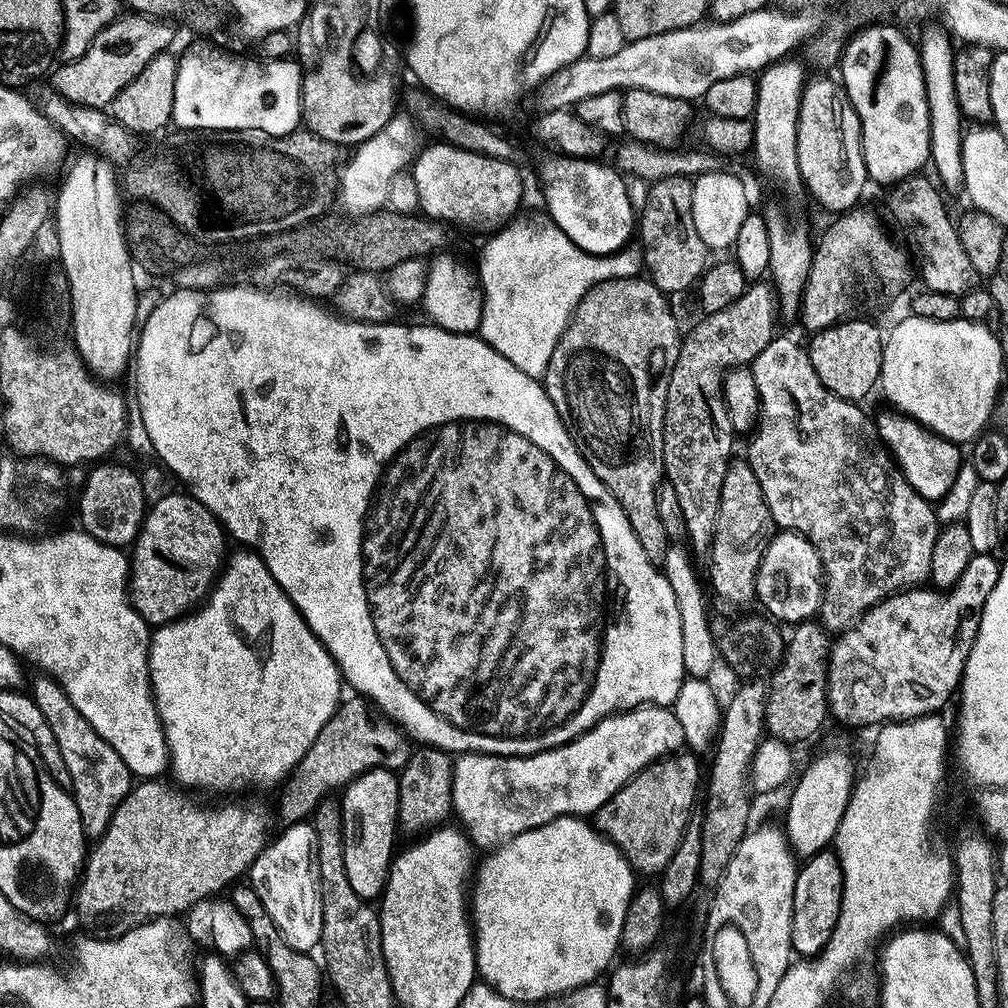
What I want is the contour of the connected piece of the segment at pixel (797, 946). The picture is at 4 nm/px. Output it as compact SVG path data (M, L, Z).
M825 850L799 869L794 886L794 918L792 919L792 951L797 957L821 956L838 926L840 902L844 897L844 875L835 851Z

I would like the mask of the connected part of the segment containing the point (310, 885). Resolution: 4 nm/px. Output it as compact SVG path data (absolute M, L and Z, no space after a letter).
M296 822L293 823L293 828L288 828L280 837L273 839L269 843L268 847L264 849L264 853L257 858L255 864L250 869L250 877L252 876L252 888L256 891L255 899L262 906L266 908L266 914L270 916L274 922L274 926L279 930L281 936L283 936L285 942L291 946L294 950L299 952L311 953L312 948L319 949L324 939L324 903L322 902L322 890L320 889L320 863L318 862L318 834L315 827L308 822Z

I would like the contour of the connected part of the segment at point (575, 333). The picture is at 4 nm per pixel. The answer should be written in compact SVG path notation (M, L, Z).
M636 279L607 280L605 284L598 284L590 289L584 301L576 308L572 321L556 348L604 348L604 352L620 356L620 360L624 360L624 368L628 368L628 372L636 376L636 396L640 396L640 404L636 404L636 408L665 408L671 374L682 356L680 328L672 321L671 314L666 309L660 308L661 293L657 292L651 283Z

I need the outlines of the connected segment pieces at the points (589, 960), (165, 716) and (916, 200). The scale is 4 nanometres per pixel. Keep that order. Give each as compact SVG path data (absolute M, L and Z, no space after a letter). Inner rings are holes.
M564 816L535 832L509 840L489 856L492 857L481 868L479 865L480 889L474 892L474 939L479 979L491 984L507 1000L521 1000L524 1004L564 996L567 992L579 993L595 985L599 981L596 979L613 967L616 951L621 951L626 914L638 891L637 873L620 849L587 819Z
M263 566L240 568L231 580L228 574L221 575L212 595L195 614L181 618L163 628L155 629L152 637L152 651L149 658L149 670L152 675L152 691L155 693L156 709L159 719L167 731L167 744L171 748L171 771L176 771L179 783L188 788L244 788L253 784L256 788L272 788L296 763L307 761L308 751L322 734L322 730L335 717L336 709L342 703L340 691L346 688L346 681L336 665L334 657L324 649L323 642L310 630L308 621L299 608L289 606L280 608L280 604L289 603L288 596L281 585L274 582L270 570Z
M917 174L903 184L895 185L892 201L888 208L892 216L906 227L916 227L916 244L920 247L920 272L924 275L923 287L930 292L947 296L963 297L965 292L977 287L978 277L966 250L962 250L960 229L946 217L940 216L940 196L942 192L935 183L927 180L927 175Z

